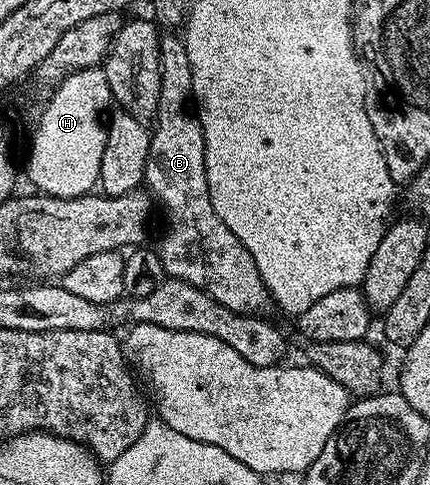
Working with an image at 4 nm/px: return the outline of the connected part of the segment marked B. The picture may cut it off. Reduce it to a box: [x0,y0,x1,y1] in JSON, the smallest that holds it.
[144,31,275,315]

